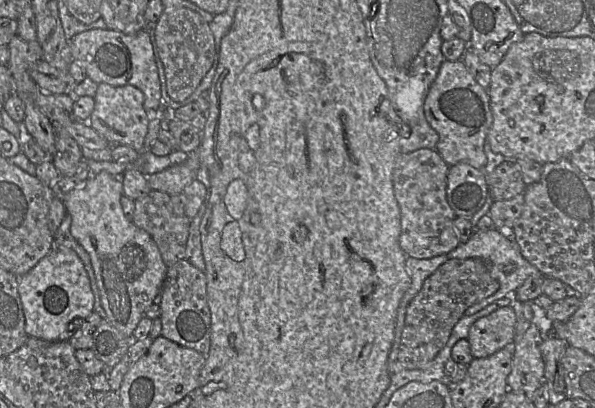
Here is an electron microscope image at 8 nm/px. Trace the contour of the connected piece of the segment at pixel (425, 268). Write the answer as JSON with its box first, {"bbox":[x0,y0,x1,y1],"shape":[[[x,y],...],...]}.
{"bbox":[394,254,448,340],"shape":[[[442,254],[429,259],[418,259],[408,256],[406,268],[411,277],[411,285],[404,294],[397,313],[394,340],[400,340],[405,323],[406,310],[411,300],[421,290],[426,278],[434,273],[437,268],[448,260],[447,254]]]}

